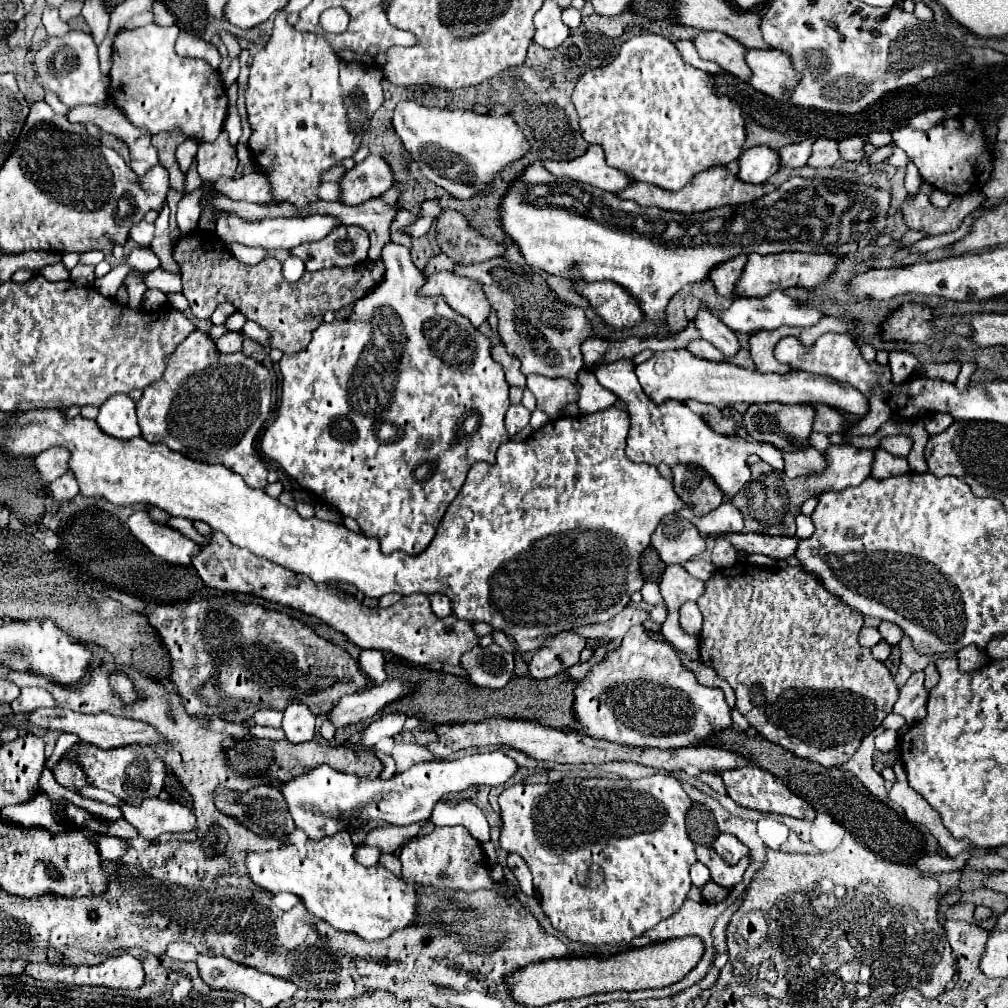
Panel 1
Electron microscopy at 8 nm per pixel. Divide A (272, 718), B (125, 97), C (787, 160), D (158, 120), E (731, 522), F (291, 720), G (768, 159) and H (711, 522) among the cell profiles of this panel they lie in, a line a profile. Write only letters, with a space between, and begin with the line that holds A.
A
B D
C
E H
F
G

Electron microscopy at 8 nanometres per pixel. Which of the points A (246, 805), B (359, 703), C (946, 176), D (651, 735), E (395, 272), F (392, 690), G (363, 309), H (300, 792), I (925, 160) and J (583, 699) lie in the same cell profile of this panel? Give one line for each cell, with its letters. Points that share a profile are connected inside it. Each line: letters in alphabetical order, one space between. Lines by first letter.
A
B F
C I
D J
E G
H

